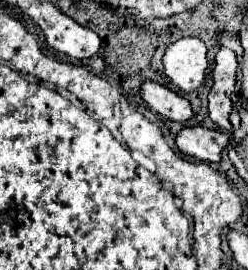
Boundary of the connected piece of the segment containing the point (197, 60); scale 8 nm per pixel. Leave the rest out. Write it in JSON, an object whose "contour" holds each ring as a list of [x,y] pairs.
{"contour":[[[183,37],[171,43],[163,55],[165,75],[185,93],[195,91],[209,67],[207,63],[207,47],[197,37]]]}

